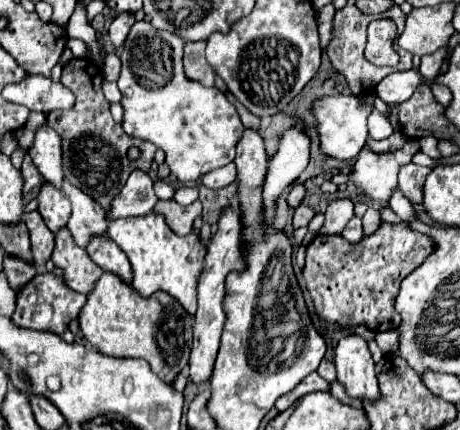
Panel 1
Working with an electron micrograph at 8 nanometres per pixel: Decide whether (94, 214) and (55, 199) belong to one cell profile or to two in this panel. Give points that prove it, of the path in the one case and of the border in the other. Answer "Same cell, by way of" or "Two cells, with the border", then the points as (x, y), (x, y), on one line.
Two cells, with the border (61, 189), (69, 197), (71, 203), (70, 216), (69, 221), (67, 222), (67, 227)

